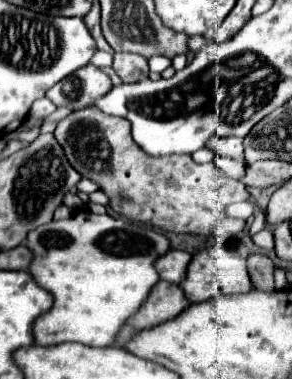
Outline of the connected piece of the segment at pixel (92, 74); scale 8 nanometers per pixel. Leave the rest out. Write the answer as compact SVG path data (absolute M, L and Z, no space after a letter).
M87 64L75 70L75 74L69 74L61 82L57 82L53 88L49 88L47 98L55 106L69 106L73 110L81 110L95 98L107 94L111 88L111 78L101 68Z

